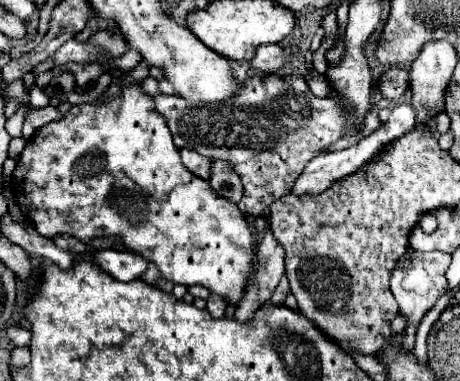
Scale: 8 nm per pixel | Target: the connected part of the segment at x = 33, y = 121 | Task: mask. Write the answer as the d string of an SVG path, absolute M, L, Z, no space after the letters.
M46 106L40 110L28 110L28 114L24 116L22 136L28 140L40 126L44 126L52 120L58 120L58 118L62 118L62 114L54 106Z

